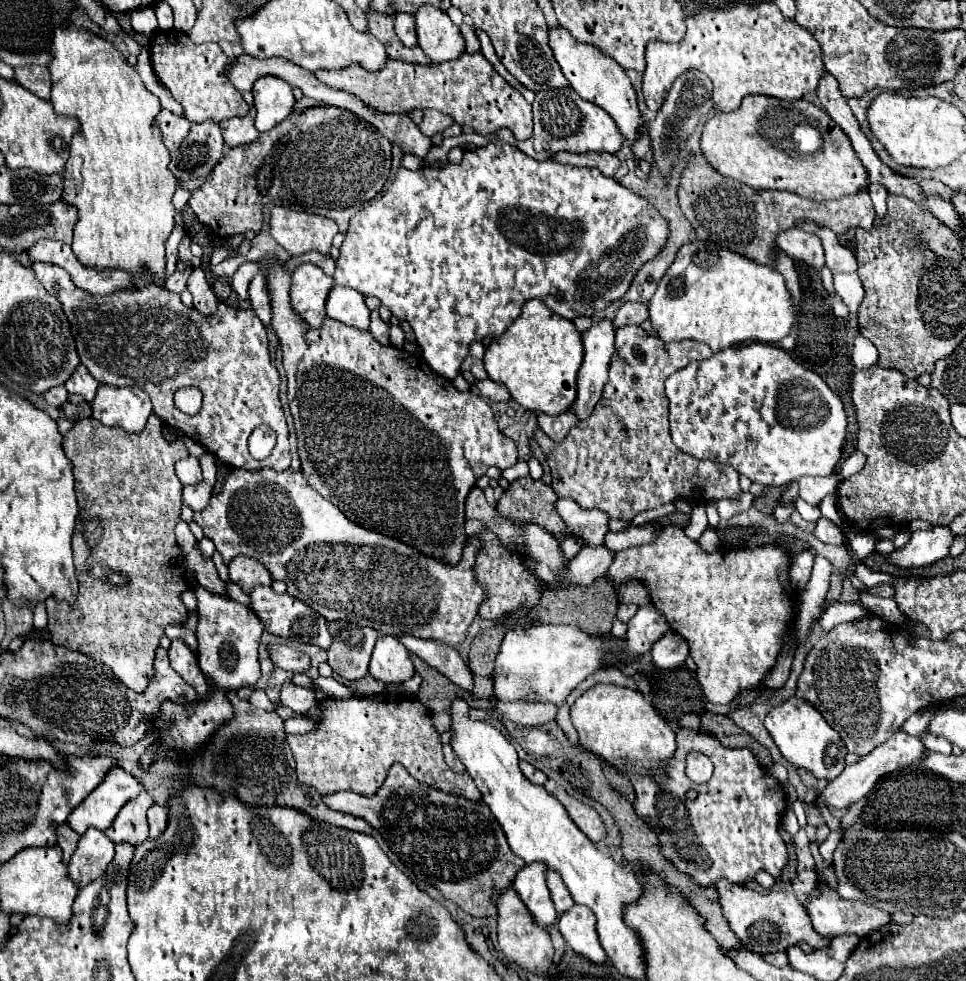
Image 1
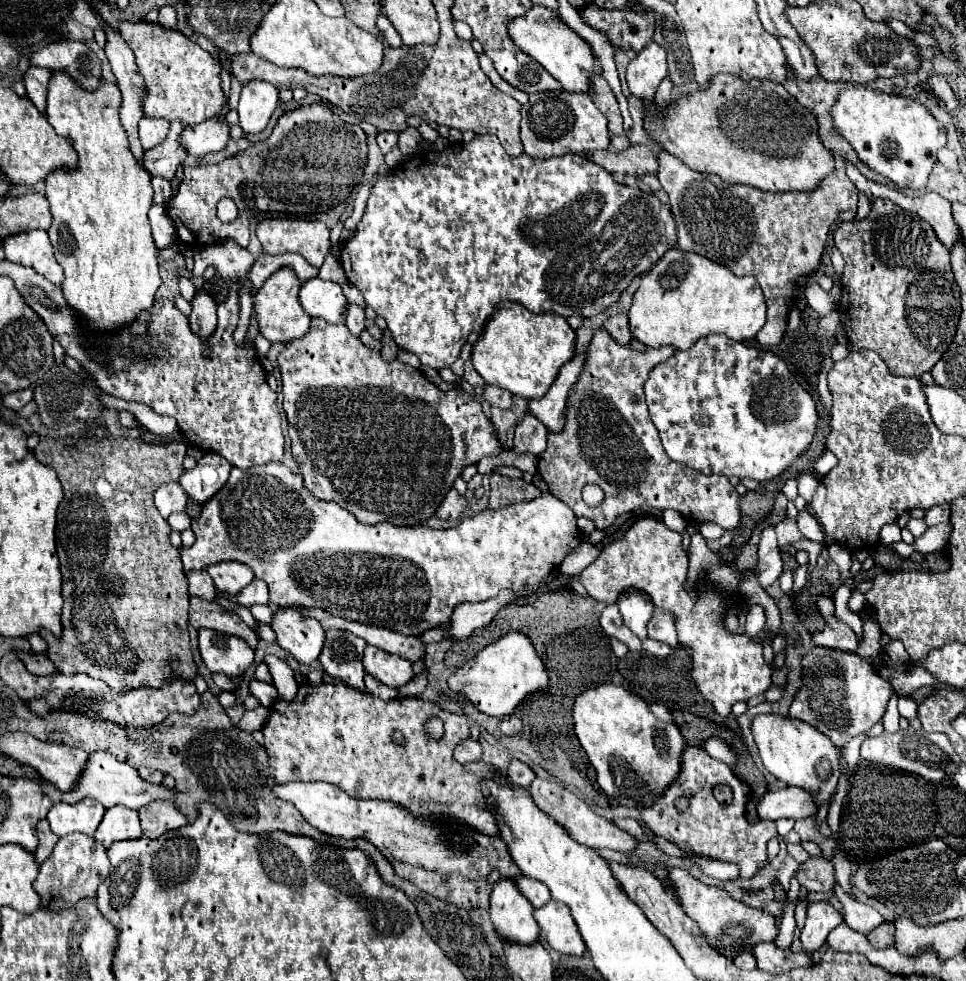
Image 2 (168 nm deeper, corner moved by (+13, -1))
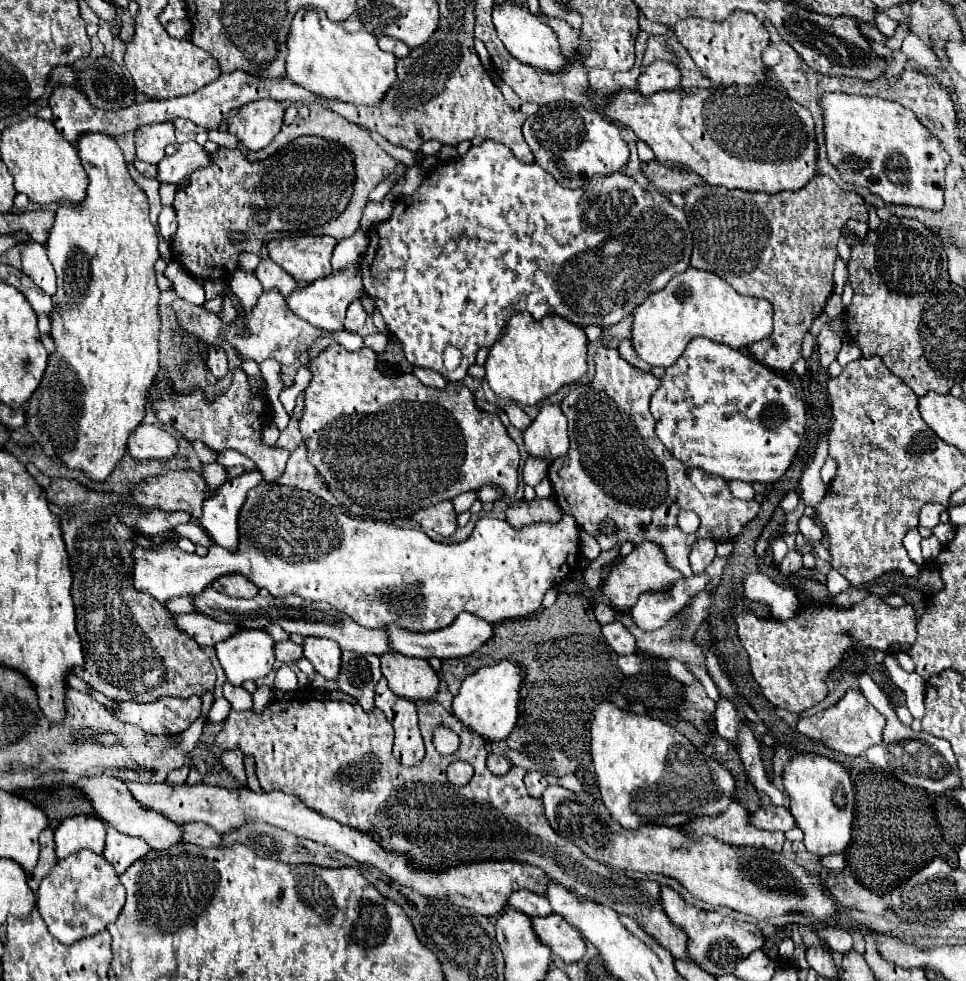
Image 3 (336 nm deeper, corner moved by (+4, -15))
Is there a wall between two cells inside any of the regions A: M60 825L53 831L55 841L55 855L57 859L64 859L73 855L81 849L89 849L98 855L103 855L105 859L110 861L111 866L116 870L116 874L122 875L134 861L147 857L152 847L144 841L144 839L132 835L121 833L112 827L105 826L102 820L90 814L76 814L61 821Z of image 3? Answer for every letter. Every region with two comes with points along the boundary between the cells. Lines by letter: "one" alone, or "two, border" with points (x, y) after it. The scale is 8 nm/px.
A: two, border (106, 826), (104, 840), (102, 853)

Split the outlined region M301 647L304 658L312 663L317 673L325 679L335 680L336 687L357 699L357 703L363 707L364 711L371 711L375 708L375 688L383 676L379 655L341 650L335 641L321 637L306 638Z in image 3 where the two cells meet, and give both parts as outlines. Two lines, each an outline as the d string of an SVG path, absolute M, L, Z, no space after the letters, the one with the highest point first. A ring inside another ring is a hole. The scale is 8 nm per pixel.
M310 637L301 645L305 659L308 659L315 671L325 679L337 680L341 667L341 649L331 639Z
M341 650L336 687L357 699L364 711L375 708L375 688L382 676L379 655Z

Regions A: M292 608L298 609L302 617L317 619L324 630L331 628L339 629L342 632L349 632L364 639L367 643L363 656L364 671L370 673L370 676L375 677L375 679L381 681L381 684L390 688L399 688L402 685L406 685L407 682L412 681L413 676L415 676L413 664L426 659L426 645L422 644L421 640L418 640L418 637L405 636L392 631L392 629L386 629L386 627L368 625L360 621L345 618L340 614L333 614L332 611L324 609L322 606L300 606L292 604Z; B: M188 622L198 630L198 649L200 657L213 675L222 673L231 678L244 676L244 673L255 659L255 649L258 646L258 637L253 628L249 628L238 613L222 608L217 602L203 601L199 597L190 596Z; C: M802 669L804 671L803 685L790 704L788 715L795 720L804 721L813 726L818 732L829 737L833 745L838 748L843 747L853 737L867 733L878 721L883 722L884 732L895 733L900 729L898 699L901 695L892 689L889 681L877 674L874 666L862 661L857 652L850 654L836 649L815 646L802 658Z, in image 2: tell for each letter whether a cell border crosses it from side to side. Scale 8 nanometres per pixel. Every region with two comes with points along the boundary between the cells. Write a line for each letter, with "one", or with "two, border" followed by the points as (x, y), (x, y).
A: two, border (367, 644), (373, 644), (389, 652), (399, 654), (412, 664)
B: two, border (198, 630), (203, 627), (226, 634), (241, 636), (253, 650)
C: two, border (892, 689), (881, 718), (882, 720)

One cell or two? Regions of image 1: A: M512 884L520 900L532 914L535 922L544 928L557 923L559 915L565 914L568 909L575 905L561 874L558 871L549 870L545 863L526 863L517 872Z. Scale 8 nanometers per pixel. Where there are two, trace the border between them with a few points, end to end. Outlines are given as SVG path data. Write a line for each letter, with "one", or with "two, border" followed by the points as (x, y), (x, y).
A: two, border (548, 869), (545, 881), (551, 902), (559, 914)

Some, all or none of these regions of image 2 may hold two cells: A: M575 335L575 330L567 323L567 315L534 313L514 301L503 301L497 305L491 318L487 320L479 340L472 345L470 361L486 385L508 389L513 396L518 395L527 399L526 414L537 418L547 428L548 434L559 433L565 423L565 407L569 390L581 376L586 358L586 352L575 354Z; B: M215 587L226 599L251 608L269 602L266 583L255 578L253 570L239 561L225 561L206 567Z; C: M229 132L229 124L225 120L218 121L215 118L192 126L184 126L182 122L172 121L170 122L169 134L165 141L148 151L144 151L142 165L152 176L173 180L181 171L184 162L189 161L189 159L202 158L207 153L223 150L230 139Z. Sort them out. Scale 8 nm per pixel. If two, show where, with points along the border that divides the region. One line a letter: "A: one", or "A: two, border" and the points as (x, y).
A: two, border (576, 355), (556, 374), (548, 388), (539, 397), (528, 400)
B: two, border (254, 578), (236, 593), (227, 593), (225, 595)
C: two, border (184, 126), (177, 138), (177, 143), (189, 158)

